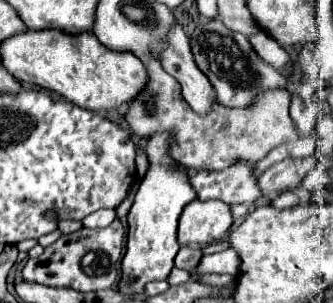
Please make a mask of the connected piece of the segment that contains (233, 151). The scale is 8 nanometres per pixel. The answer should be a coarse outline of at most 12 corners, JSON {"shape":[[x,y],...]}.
{"shape":[[151,57],[125,121],[139,139],[169,133],[185,167],[221,171],[295,137],[291,95],[207,117]]}

